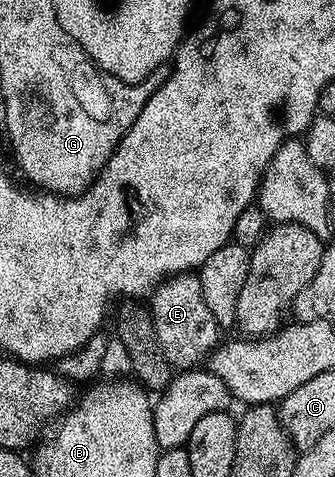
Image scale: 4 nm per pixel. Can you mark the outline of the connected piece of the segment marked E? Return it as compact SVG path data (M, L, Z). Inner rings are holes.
M180 272L177 276L165 278L152 293L150 303L150 317L157 331L158 342L173 369L199 369L222 340L222 329L214 314L210 314L210 306L206 306L202 298L199 275Z

